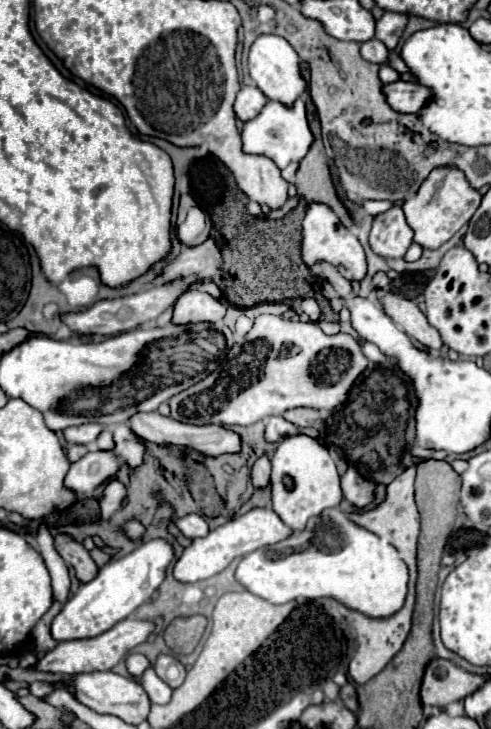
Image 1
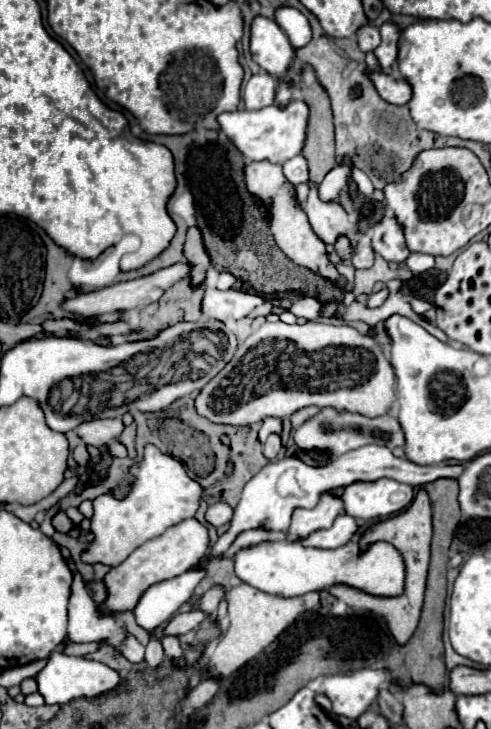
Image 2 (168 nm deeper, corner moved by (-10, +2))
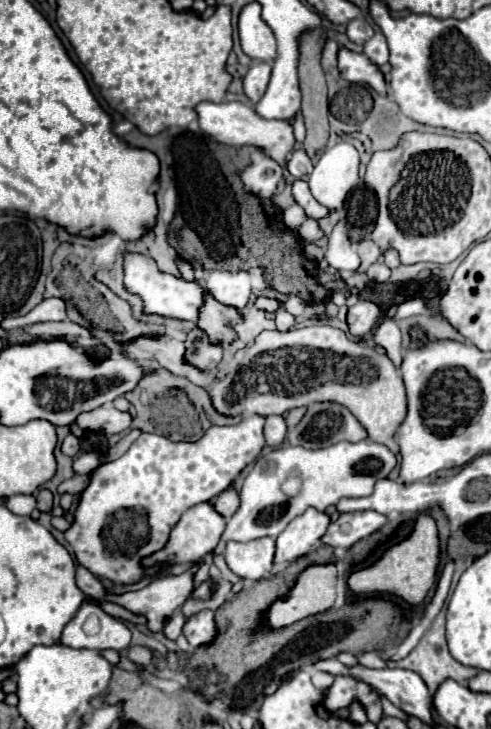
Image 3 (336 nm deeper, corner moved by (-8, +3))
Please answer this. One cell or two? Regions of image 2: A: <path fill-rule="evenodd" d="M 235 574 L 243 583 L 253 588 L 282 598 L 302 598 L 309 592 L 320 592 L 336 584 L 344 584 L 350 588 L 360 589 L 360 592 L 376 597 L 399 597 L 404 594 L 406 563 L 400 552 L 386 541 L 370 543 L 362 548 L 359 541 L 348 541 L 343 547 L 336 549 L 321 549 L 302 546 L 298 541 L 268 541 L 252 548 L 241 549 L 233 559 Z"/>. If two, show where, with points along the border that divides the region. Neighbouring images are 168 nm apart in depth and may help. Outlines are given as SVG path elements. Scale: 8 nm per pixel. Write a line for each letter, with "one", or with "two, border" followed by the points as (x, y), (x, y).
A: one

